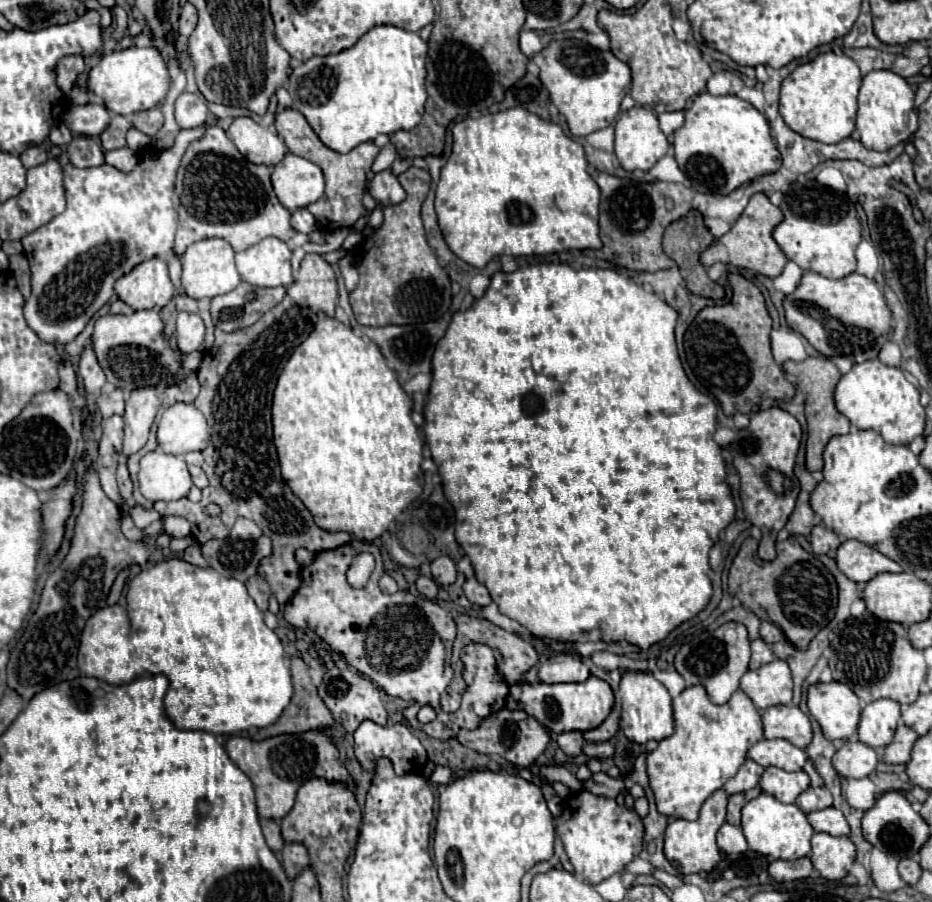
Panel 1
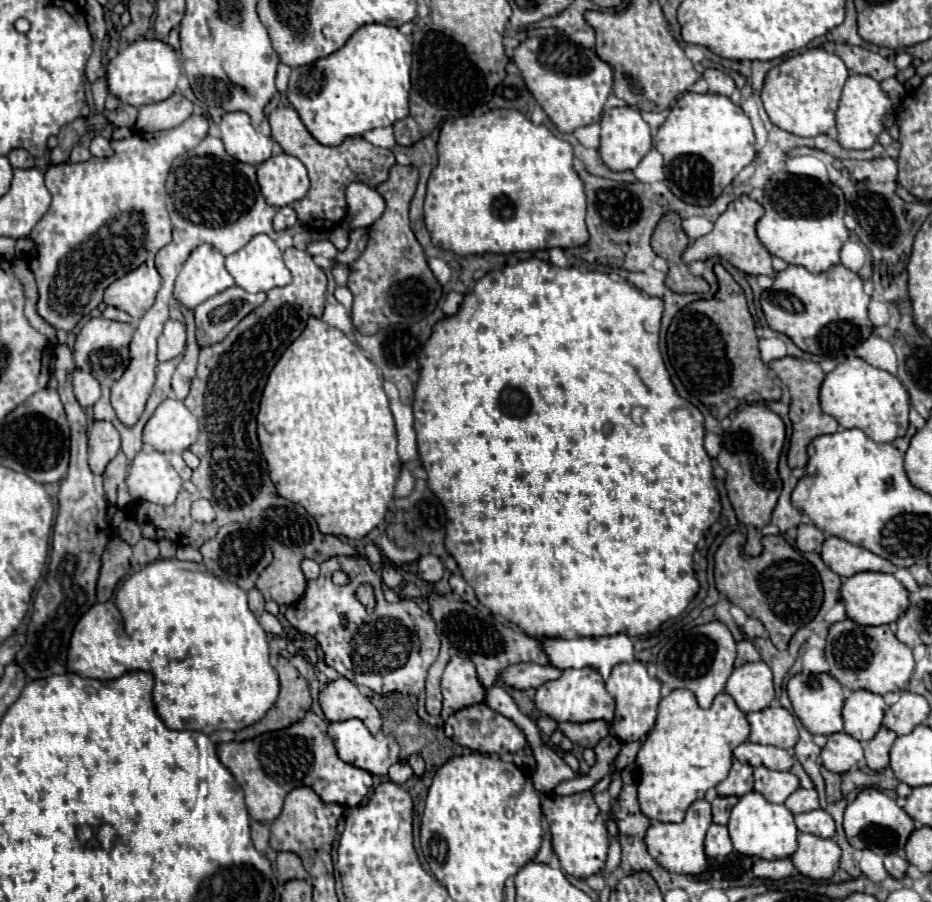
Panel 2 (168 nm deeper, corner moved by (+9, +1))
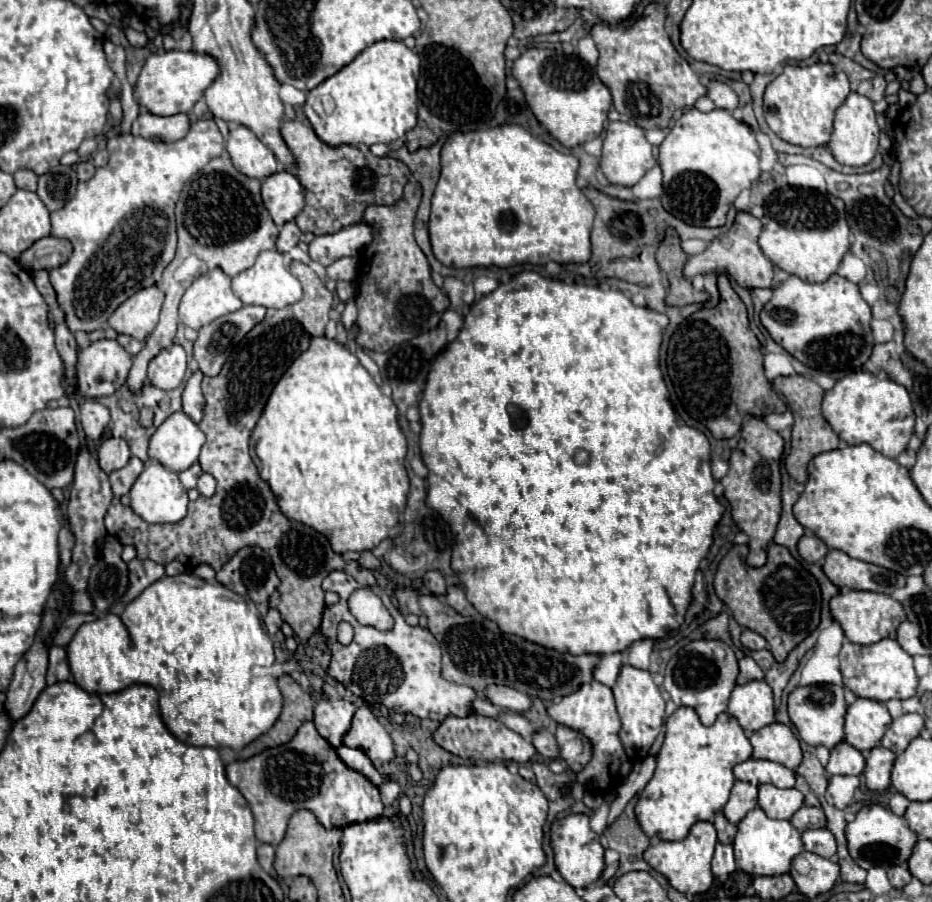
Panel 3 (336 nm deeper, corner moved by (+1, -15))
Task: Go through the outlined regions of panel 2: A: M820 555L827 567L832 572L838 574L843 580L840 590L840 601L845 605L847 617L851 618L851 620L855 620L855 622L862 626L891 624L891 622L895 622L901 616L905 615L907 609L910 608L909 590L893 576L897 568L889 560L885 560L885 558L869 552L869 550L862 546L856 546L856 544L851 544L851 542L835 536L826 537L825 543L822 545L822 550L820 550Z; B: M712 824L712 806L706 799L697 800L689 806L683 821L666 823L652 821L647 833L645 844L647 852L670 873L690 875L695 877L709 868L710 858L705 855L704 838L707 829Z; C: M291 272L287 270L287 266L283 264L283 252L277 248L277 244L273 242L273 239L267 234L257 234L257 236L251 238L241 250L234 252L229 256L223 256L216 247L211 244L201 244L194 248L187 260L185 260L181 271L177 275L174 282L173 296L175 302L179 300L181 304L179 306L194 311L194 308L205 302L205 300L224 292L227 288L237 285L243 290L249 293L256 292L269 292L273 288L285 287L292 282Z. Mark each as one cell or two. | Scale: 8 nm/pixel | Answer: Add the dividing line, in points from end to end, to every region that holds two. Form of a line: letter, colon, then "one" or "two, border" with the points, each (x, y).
A: two, border (892, 573), (866, 570), (859, 571), (843, 580)
B: one
C: two, border (225, 256), (224, 266), (235, 284)

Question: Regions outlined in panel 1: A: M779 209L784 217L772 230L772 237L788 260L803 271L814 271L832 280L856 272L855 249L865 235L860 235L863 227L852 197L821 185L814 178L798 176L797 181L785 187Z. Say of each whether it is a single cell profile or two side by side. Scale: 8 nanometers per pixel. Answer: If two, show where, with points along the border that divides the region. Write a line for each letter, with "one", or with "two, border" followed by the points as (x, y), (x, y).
A: one

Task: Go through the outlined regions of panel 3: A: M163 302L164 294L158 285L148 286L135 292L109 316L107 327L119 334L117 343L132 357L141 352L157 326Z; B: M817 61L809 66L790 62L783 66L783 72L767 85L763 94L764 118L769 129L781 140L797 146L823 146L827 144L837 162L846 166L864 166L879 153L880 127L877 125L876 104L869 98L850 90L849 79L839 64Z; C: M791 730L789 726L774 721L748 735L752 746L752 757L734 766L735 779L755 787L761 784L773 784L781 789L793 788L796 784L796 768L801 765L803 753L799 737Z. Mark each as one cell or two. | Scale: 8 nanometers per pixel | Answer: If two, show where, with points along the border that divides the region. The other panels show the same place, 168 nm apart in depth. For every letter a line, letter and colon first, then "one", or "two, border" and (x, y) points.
A: two, border (119, 334), (131, 335), (143, 343)
B: two, border (851, 91), (834, 112), (830, 138), (827, 144)
C: two, border (752, 757), (770, 759), (795, 771)

